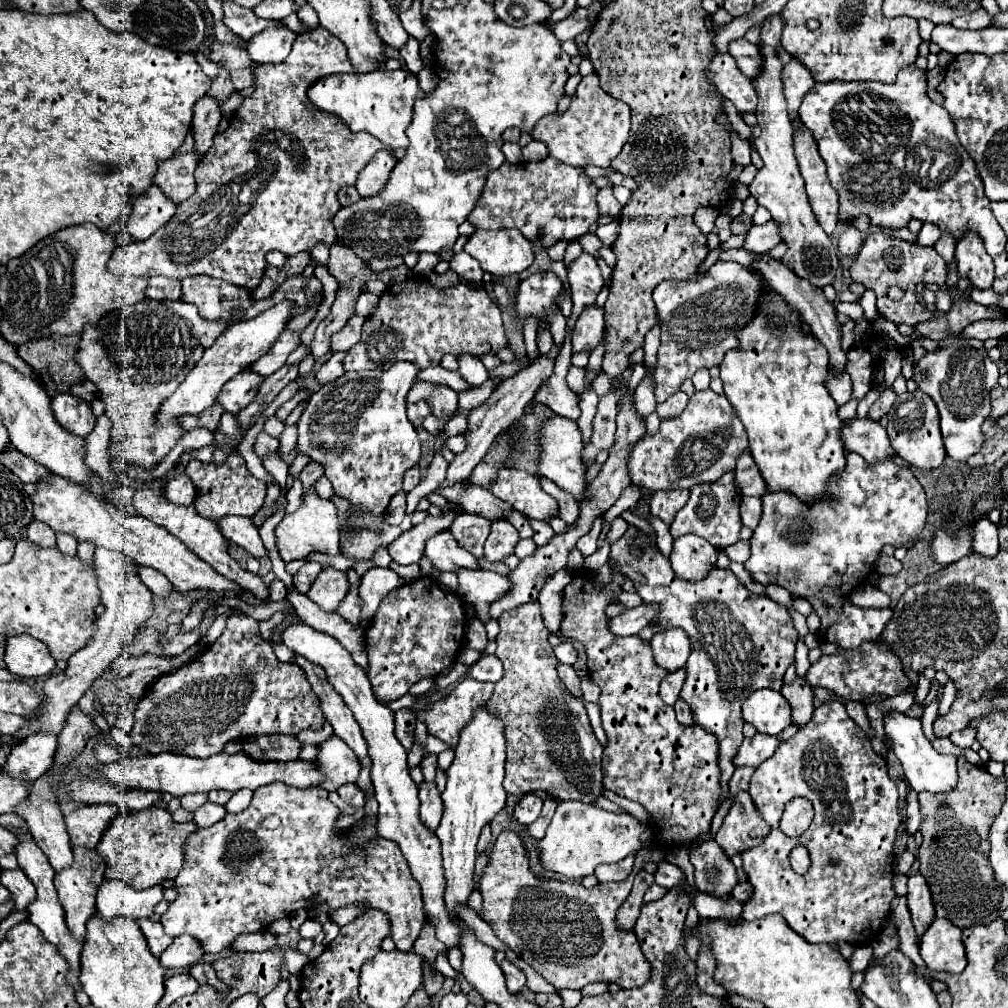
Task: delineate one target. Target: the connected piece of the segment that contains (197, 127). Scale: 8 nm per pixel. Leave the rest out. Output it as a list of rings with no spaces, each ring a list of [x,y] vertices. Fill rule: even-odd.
[[[205,95],[195,105],[195,113],[193,113],[193,139],[195,139],[193,149],[197,149],[199,157],[203,157],[211,149],[219,121],[221,121],[221,111],[215,99]]]

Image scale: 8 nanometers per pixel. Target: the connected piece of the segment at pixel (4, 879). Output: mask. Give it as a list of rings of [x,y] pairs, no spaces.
[[[21,869],[15,871],[3,871],[1,873],[1,885],[9,889],[9,893],[13,895],[15,901],[15,909],[23,911],[27,909],[27,905],[33,901],[35,897],[35,887],[33,883],[25,877],[25,873]]]

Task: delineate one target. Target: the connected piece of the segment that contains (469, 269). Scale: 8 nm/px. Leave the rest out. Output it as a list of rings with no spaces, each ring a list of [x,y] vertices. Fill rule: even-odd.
[[[465,251],[456,253],[449,264],[450,268],[465,281],[480,283],[482,280],[484,272],[479,262]]]

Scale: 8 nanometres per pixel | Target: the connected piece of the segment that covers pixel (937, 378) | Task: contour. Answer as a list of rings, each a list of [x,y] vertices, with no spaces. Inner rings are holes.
[[[953,335],[941,343],[943,347],[937,353],[927,353],[913,367],[913,379],[939,409],[945,453],[955,461],[967,461],[983,445],[981,425],[991,413],[989,391],[993,385],[997,385],[999,369],[989,359],[983,341],[961,339],[961,335]]]

